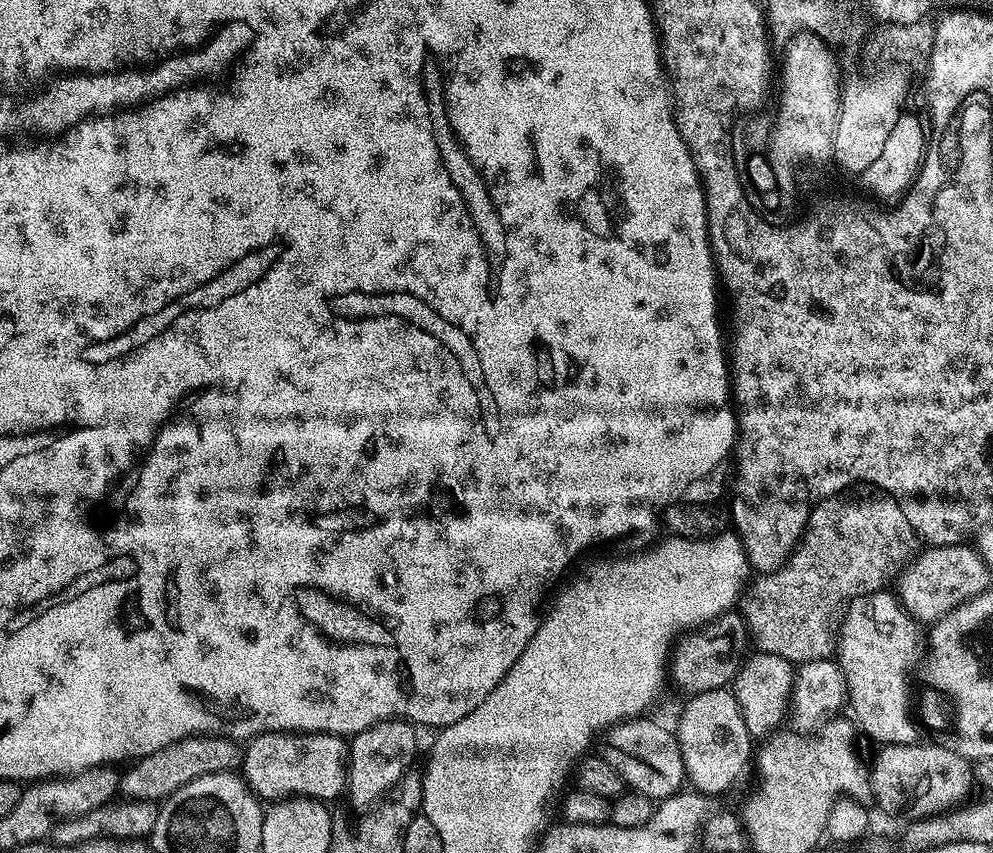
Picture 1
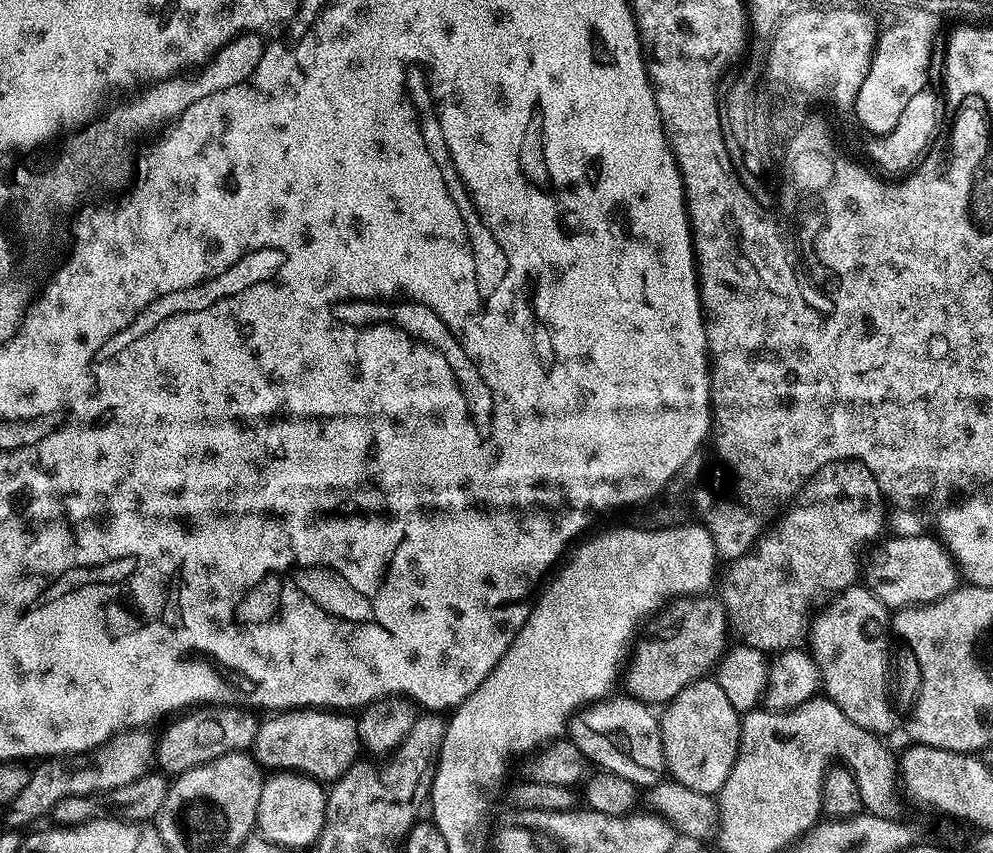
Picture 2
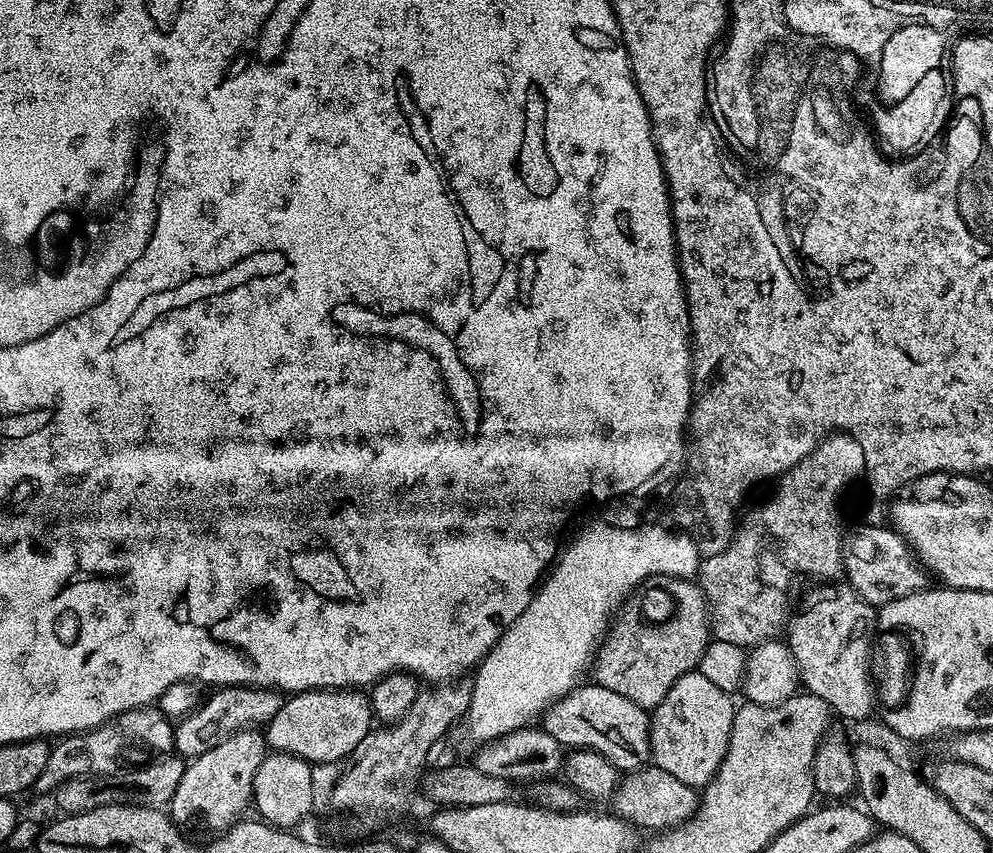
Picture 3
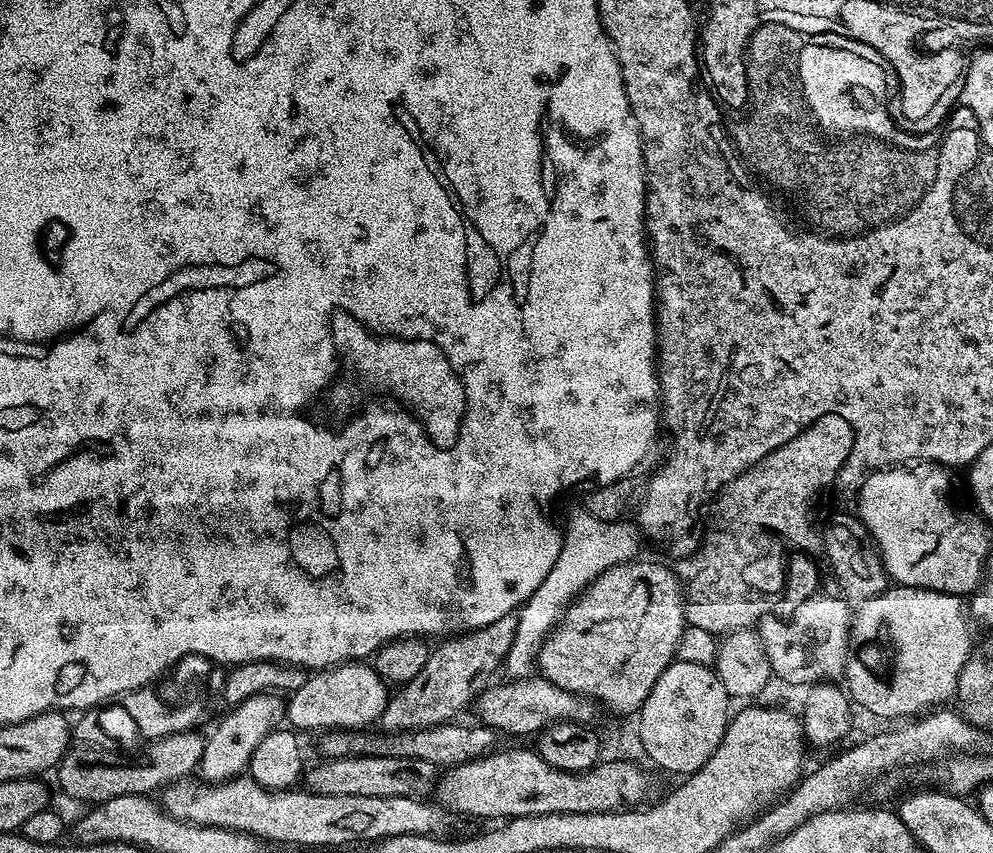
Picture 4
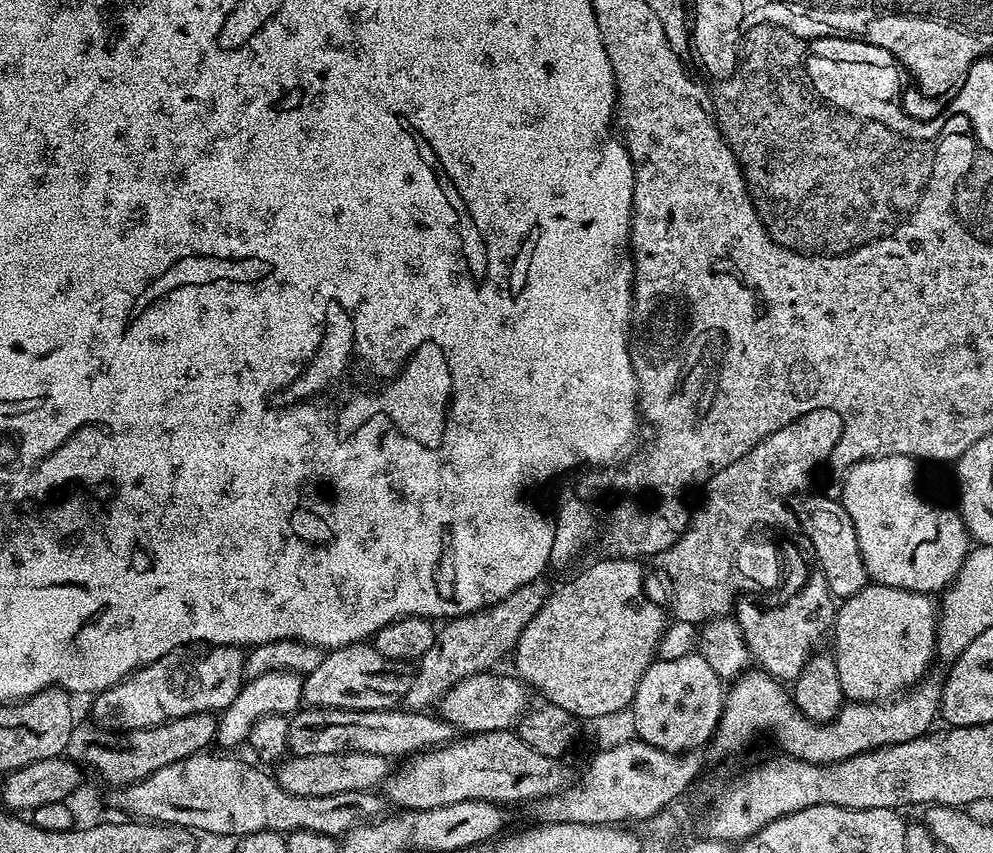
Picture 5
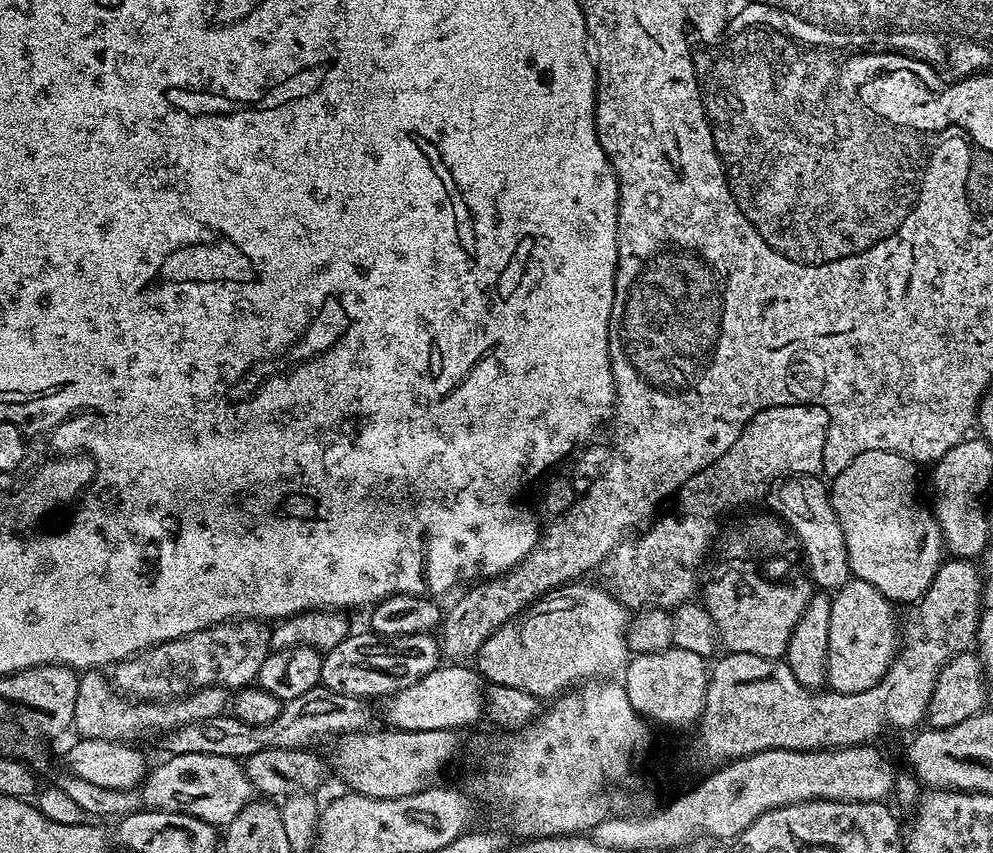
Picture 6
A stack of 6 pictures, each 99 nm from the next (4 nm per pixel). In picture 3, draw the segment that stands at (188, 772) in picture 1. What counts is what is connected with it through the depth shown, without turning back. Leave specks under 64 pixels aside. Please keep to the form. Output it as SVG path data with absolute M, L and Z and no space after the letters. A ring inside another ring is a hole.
M245 686L243 688L216 688L213 696L201 708L196 708L184 721L174 728L174 748L181 757L195 758L206 754L235 732L251 729L253 726L267 725L268 721L282 710L285 697L270 688Z

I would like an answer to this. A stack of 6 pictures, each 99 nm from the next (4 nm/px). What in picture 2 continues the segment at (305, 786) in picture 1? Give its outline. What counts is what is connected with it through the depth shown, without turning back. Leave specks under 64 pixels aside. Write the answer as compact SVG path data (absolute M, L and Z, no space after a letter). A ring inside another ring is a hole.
M298 708L285 710L267 717L261 723L250 752L261 769L278 772L300 772L313 780L334 782L361 755L360 739L355 719L334 710Z

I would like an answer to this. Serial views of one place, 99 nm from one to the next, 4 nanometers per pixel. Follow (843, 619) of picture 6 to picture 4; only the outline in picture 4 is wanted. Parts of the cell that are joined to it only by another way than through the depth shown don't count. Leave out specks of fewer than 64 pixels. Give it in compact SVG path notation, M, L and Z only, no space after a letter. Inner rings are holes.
M890 586L874 598L859 601L852 618L851 643L853 645L868 644L875 638L876 632L884 631L896 647L896 657L892 660L892 677L889 680L875 676L862 661L856 658L849 659L842 680L853 705L857 709L865 708L872 716L881 716L884 720L890 720L886 722L900 722L905 718L916 718L937 706L947 705L949 703L947 700L951 701L956 695L962 668L974 655L971 623L973 624L973 621L970 619L969 609L961 597L925 588Z

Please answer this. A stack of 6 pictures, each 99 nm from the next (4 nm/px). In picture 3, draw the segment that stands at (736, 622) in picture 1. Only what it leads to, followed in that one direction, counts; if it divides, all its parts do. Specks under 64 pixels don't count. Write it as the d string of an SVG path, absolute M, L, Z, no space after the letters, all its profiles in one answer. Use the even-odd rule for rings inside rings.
M664 578L659 584L660 588L645 587L639 593L641 596L636 608L625 607L613 619L590 668L591 675L596 675L593 676L595 683L606 690L614 690L614 694L622 694L622 698L630 698L630 702L645 710L657 708L662 698L666 698L670 686L674 686L682 674L699 669L702 654L710 643L708 599L699 583L692 578Z

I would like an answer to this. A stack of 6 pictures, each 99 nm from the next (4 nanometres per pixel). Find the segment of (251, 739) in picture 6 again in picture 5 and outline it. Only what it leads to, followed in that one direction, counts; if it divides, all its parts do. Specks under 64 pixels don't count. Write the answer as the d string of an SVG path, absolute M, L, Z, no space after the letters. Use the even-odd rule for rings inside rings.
M304 706L291 717L288 725L288 747L291 755L338 754L365 752L389 758L438 748L453 739L452 725L424 710L405 710L403 707L382 710L346 710L345 708L313 708Z

